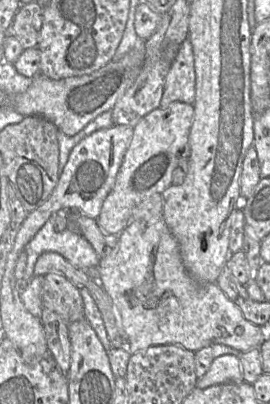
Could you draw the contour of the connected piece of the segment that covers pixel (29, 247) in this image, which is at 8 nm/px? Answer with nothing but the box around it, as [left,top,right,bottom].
[18,214,100,291]

